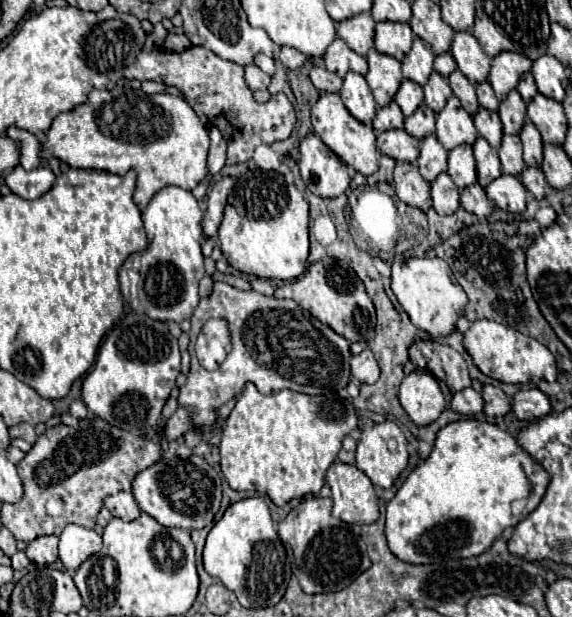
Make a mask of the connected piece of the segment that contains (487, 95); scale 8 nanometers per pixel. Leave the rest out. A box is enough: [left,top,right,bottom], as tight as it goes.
[476,82,498,110]

